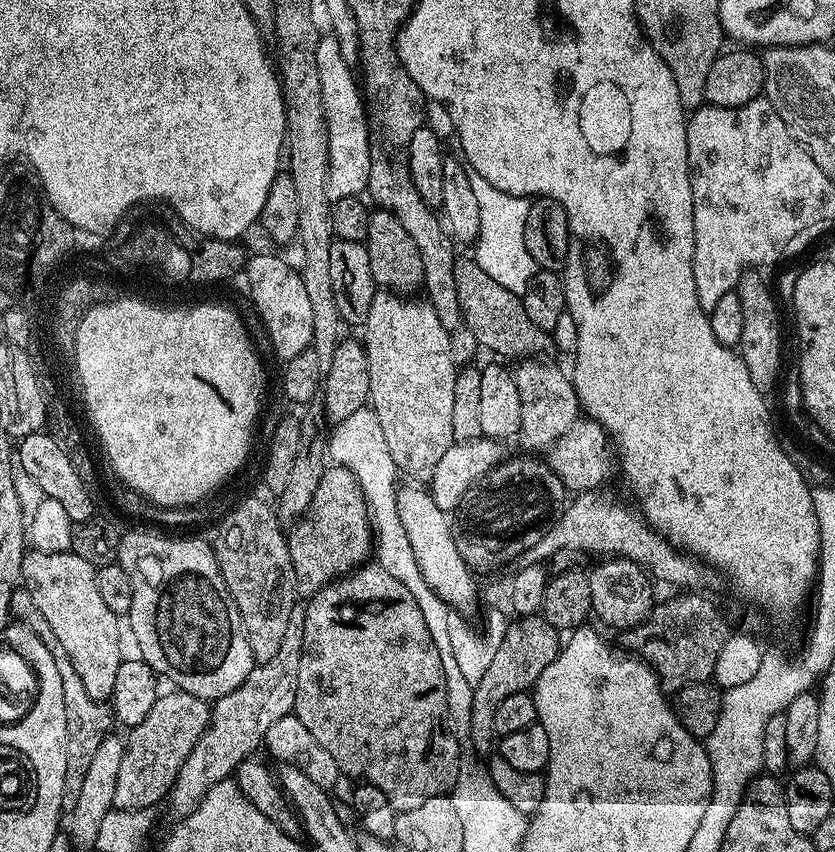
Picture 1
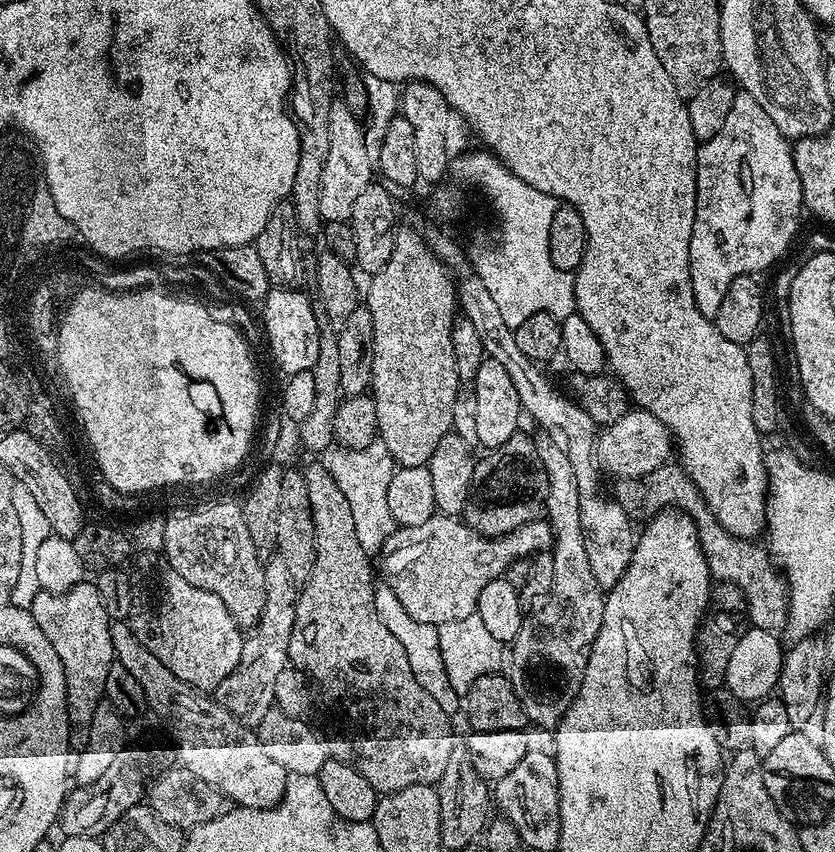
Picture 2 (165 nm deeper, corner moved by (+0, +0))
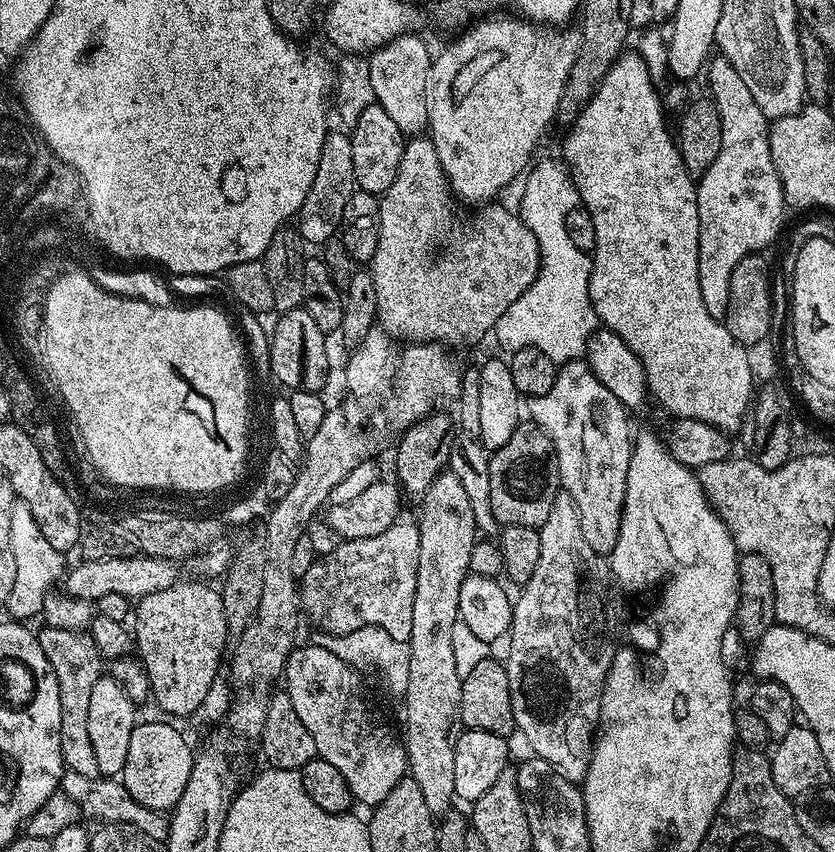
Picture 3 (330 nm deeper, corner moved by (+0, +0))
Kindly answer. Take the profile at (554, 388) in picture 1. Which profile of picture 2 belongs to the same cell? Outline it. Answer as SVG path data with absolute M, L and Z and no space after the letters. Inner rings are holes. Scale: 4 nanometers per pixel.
M541 441L537 448L547 474L544 512L552 527L550 551L554 560L554 580L548 596L539 607L525 615L523 626L511 641L510 679L529 721L552 730L560 723L582 686L594 638L598 638L598 630L602 630L606 592L598 578L594 578L594 570L590 570L590 557L586 554L586 542L581 533L577 478L569 454L563 445L552 442Z

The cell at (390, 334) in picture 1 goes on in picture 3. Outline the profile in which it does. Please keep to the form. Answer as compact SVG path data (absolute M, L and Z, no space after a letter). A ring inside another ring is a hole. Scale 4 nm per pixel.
M416 134L405 143L402 150L402 162L398 162L398 174L394 174L394 182L385 190L384 195L379 197L380 213L378 222L378 246L374 250L370 261L370 271L374 278L374 294L376 295L376 318L379 327L383 328L389 336L400 342L435 342L441 346L452 346L448 344L476 344L484 335L491 333L495 329L498 318L522 298L534 282L534 278L540 269L540 251L538 250L538 238L530 234L530 226L520 219L515 211L512 212L500 202L489 202L479 209L480 212L472 221L469 222L468 228L456 228L452 232L452 204L454 205L454 193L448 186L448 179L438 162L438 150L434 150L432 137L427 134Z

